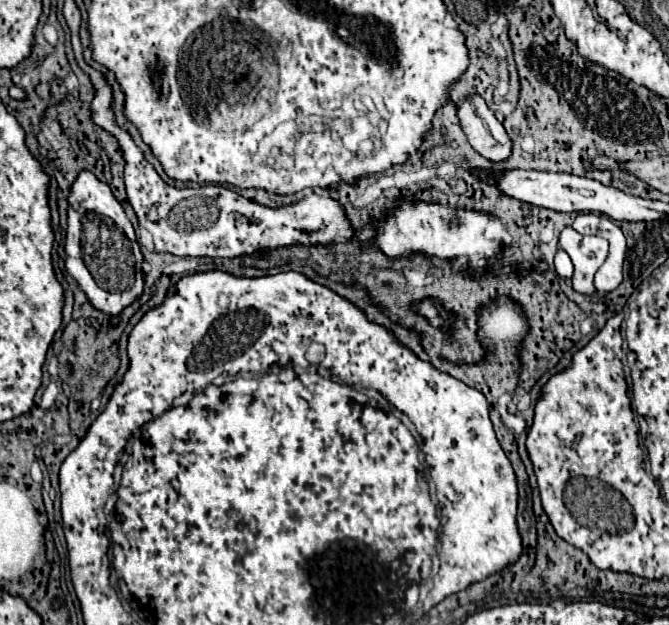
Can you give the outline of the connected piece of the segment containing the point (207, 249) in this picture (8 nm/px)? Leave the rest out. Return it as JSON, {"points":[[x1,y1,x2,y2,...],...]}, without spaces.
{"points":[[71,35,75,59,79,67,91,77,97,93,91,103,93,121,117,137,123,155,125,155,125,187,127,199,135,209,137,217,143,217,145,229,153,235,153,243,161,253,173,253,179,257,241,257,241,255,263,255,273,249,289,245,305,247,329,247,337,239,343,243,353,241,355,229,345,213,345,207,331,197,321,197,317,193,307,193,301,201,289,203,283,207,265,207,257,201,251,201,223,185,209,185,199,189,177,189,167,185,155,171,155,167,145,159,143,151,135,145,131,135,117,125,113,113,113,87,107,83,101,71,93,69,83,59,83,47,79,35]]}

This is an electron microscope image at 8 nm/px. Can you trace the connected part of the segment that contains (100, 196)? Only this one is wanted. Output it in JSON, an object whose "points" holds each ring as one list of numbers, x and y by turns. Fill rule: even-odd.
{"points":[[79,173,69,195,69,229,65,241,65,267,77,279,97,311,119,315,143,295,145,275,137,261,143,261,135,229,127,219,121,203,113,197,109,185,101,183,93,173]]}

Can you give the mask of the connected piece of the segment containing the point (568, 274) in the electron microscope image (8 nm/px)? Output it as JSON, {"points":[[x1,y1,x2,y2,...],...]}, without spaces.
{"points":[[557,253,555,255,555,269,565,279,573,277,573,263,571,263,571,259,569,259,567,253]]}

